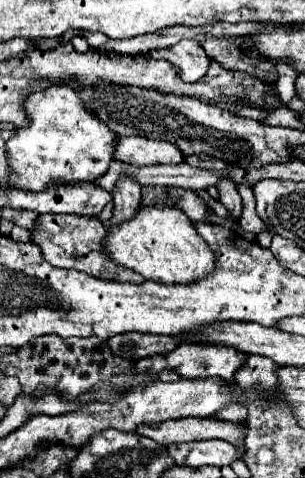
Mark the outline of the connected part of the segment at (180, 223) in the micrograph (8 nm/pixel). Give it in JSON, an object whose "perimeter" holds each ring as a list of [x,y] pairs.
{"perimeter":[[[160,202],[142,206],[134,214],[134,220],[126,220],[114,228],[108,228],[102,246],[116,264],[142,274],[146,280],[162,284],[188,284],[204,278],[214,268],[212,250],[194,230],[190,220],[186,220],[186,214],[182,214],[180,208]]]}

